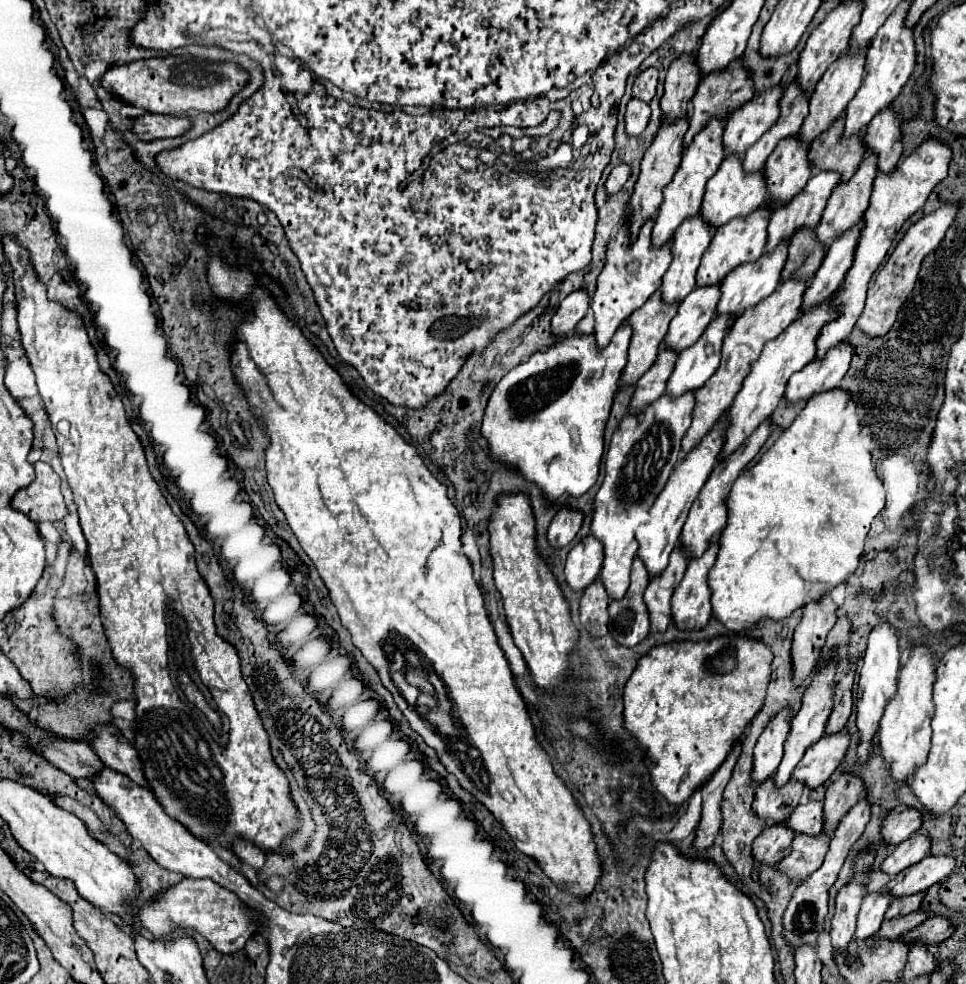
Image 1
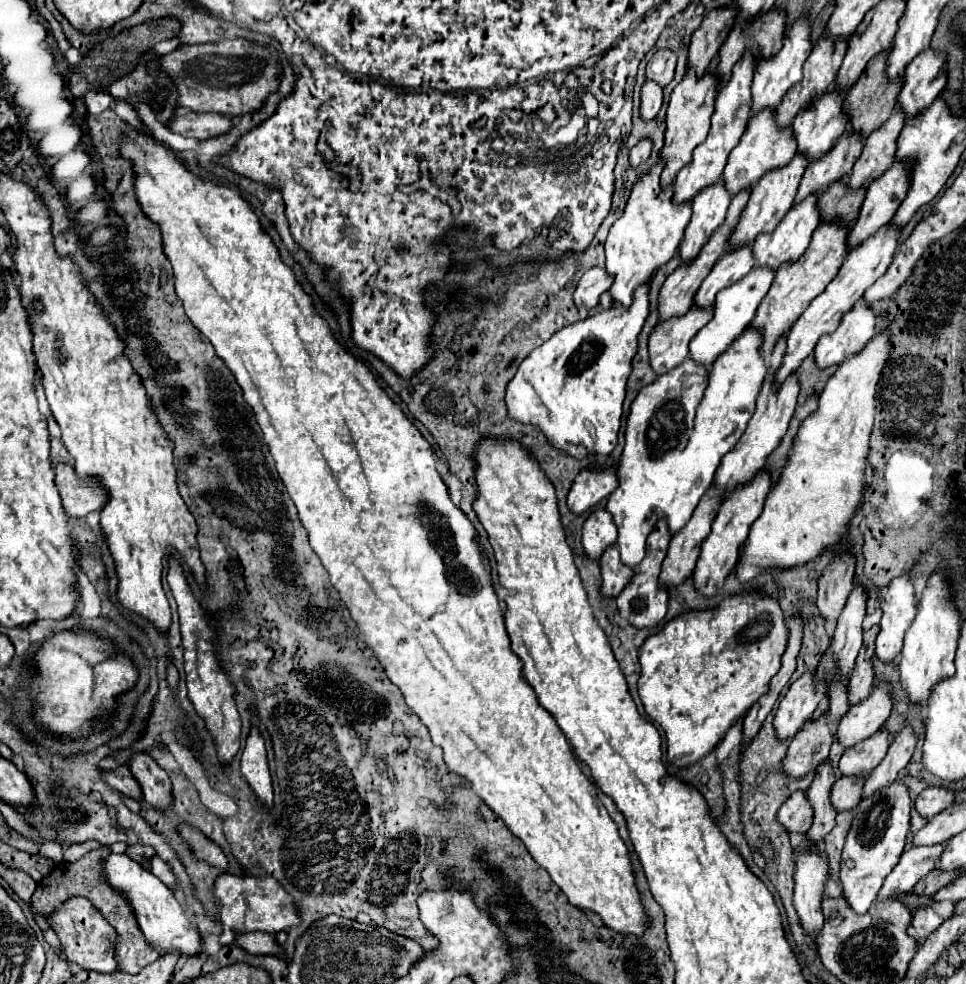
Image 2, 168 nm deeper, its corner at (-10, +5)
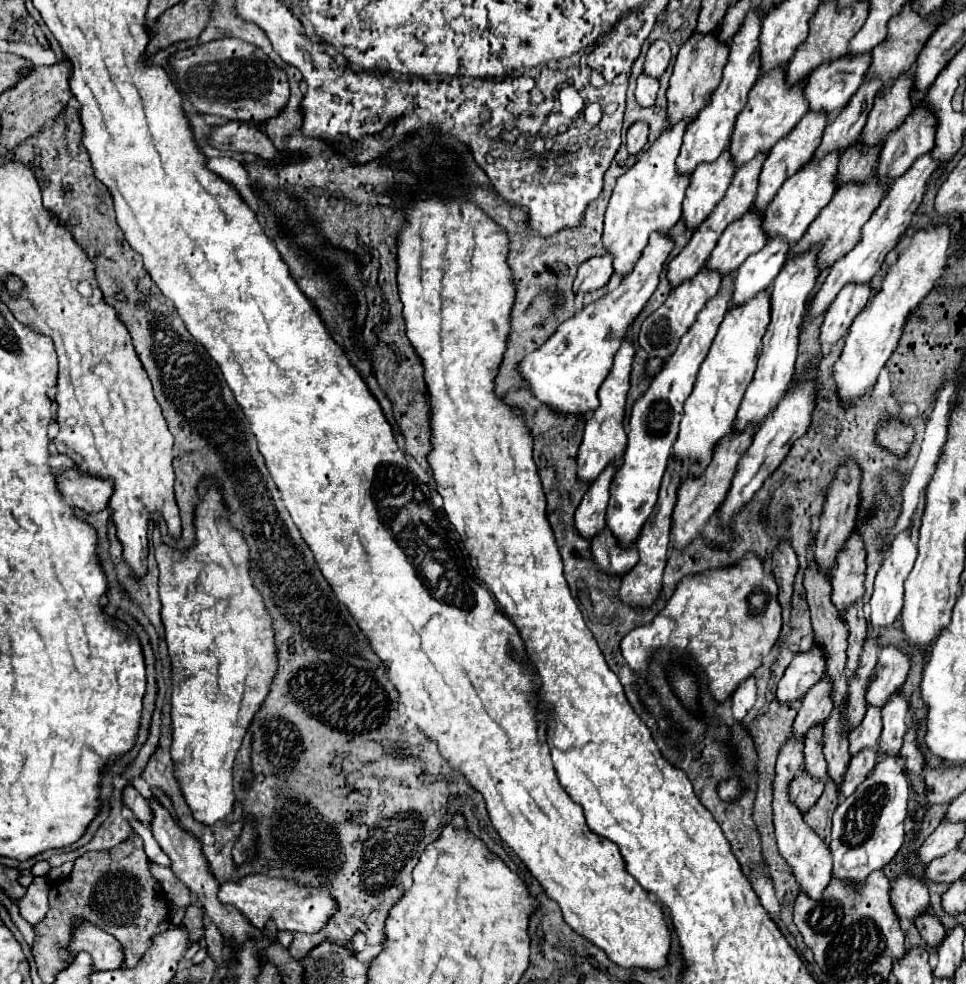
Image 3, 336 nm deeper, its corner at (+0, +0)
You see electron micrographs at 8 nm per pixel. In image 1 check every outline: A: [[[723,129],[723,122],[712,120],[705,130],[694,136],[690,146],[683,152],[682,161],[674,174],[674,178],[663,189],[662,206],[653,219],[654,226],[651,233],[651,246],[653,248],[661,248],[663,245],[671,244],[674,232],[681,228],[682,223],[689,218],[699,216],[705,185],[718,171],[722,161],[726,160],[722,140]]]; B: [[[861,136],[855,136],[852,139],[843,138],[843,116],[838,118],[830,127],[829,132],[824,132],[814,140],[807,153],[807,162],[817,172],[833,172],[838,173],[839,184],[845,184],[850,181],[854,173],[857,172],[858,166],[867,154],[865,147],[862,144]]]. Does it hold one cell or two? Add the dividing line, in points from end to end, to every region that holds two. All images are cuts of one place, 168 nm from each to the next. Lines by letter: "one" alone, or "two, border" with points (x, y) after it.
A: one
B: one

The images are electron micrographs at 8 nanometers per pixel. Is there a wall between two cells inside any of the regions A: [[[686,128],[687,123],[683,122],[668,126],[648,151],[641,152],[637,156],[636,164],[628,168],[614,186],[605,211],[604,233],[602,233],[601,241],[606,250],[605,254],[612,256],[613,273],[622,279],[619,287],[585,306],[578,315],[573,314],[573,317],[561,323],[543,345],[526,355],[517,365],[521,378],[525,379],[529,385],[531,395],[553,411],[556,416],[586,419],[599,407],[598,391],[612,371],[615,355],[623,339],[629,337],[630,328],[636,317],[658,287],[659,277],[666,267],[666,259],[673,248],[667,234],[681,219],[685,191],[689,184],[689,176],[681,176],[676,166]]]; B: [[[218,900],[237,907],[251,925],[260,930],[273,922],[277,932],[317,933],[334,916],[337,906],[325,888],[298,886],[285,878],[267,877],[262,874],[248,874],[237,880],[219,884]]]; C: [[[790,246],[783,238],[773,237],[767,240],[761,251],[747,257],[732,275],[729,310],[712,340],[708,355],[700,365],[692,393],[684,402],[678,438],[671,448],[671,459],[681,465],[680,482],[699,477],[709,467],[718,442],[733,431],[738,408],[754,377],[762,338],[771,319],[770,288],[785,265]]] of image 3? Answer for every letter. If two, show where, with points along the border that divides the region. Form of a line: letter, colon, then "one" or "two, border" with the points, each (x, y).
A: two, border (666, 235), (655, 231), (648, 237), (644, 250), (633, 265), (633, 268), (623, 279)
B: one
C: two, border (769, 290), (763, 289), (756, 296), (729, 310)

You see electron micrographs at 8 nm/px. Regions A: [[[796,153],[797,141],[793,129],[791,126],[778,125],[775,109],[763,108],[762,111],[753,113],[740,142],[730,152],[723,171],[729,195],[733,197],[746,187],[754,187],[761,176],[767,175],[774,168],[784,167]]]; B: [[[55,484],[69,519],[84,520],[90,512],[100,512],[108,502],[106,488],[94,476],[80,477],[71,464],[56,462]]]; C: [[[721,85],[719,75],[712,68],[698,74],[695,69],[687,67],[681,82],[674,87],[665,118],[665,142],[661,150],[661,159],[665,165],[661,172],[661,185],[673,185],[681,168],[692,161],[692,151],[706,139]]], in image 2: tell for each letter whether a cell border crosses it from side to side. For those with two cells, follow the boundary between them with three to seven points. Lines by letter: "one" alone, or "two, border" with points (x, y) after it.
A: one
B: one
C: one

